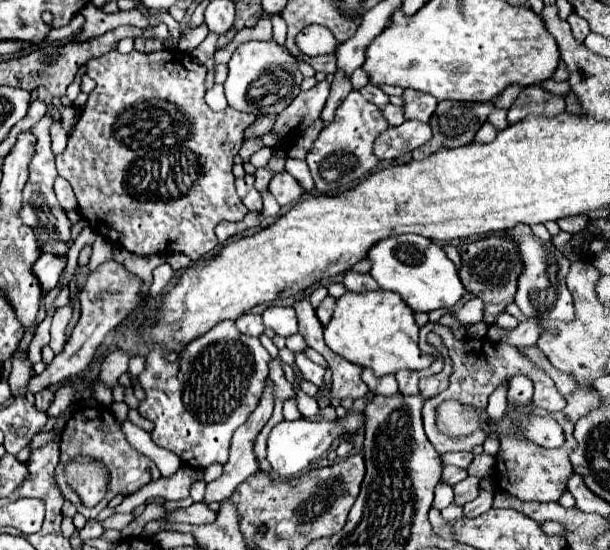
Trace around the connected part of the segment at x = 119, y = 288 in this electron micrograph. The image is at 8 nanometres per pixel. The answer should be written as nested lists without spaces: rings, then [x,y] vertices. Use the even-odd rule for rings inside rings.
[[[108,261],[108,263],[100,265],[94,273],[90,273],[86,285],[84,285],[84,289],[80,291],[80,297],[78,297],[80,299],[80,319],[78,319],[76,327],[72,329],[70,339],[66,341],[62,353],[58,353],[50,365],[40,375],[34,375],[28,381],[26,391],[38,393],[44,387],[58,385],[66,379],[76,377],[80,371],[84,371],[88,367],[88,363],[92,361],[98,345],[104,341],[106,333],[112,331],[140,303],[140,283],[142,281],[136,275],[126,271],[124,265],[120,265],[116,261]]]

